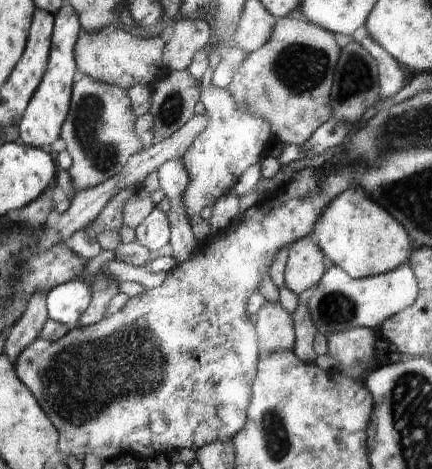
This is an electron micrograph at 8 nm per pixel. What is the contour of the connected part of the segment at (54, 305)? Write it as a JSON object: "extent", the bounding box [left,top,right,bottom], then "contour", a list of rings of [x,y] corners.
{"extent":[46,278,91,329],"contour":[[[75,278],[54,286],[46,294],[48,315],[54,321],[73,329],[78,326],[79,317],[89,306],[91,281]]]}

